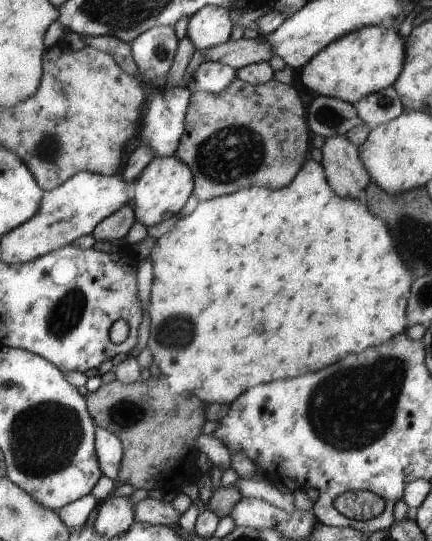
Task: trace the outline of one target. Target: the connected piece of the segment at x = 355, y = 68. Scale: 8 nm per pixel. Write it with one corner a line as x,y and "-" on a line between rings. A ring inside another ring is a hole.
363,26
328,44
299,70
303,86
314,96
327,96
357,104
359,100
390,87
401,75
406,56
406,42
398,30
385,26

